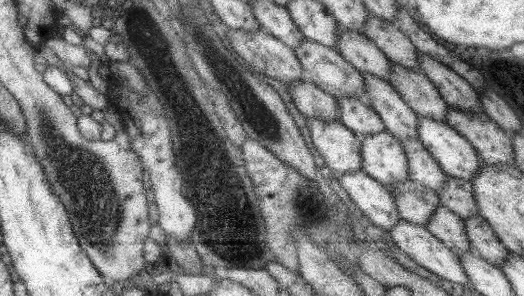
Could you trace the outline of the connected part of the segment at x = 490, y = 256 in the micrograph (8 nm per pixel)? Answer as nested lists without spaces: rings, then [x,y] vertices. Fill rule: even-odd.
[[[480,215],[465,217],[463,222],[469,247],[482,259],[499,267],[508,251],[498,241],[488,222]]]

